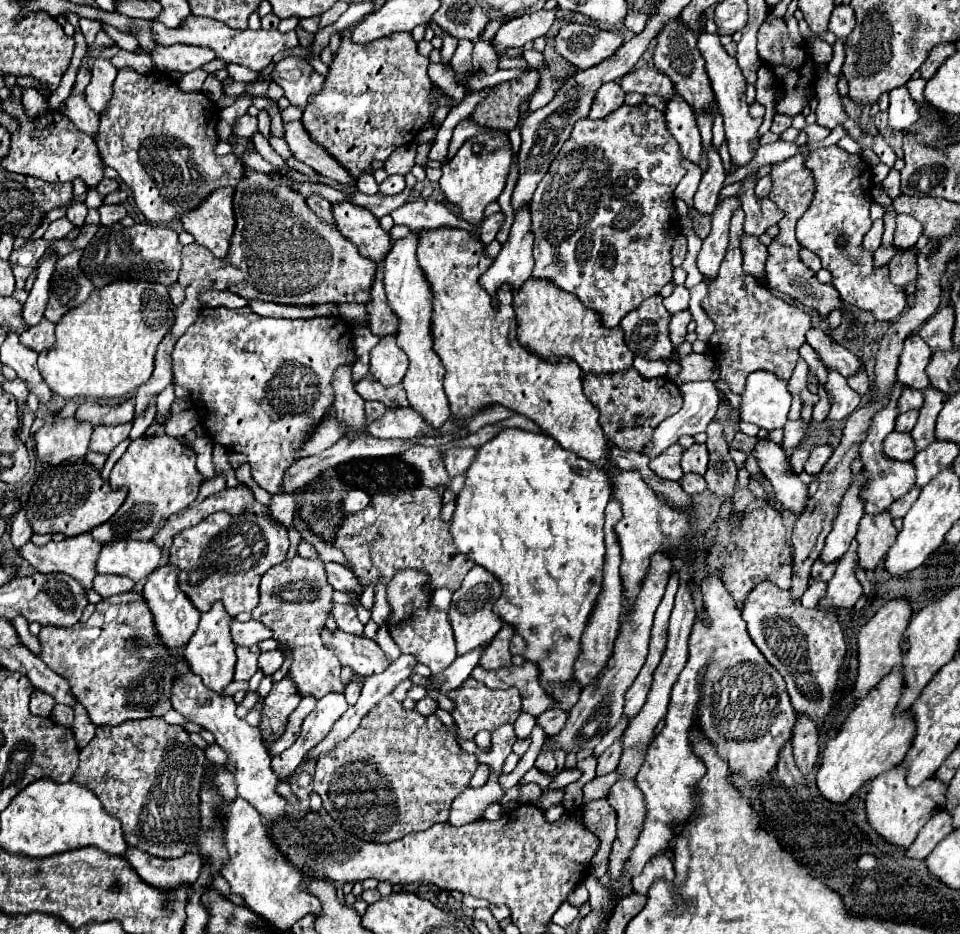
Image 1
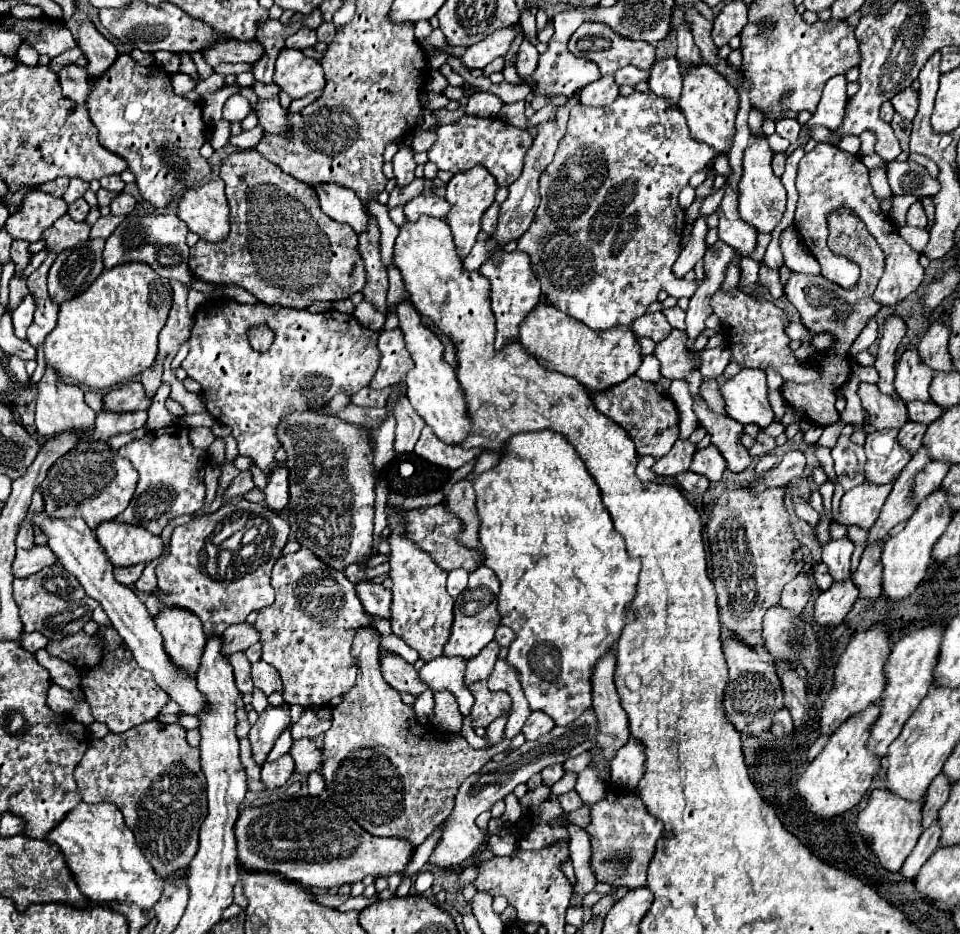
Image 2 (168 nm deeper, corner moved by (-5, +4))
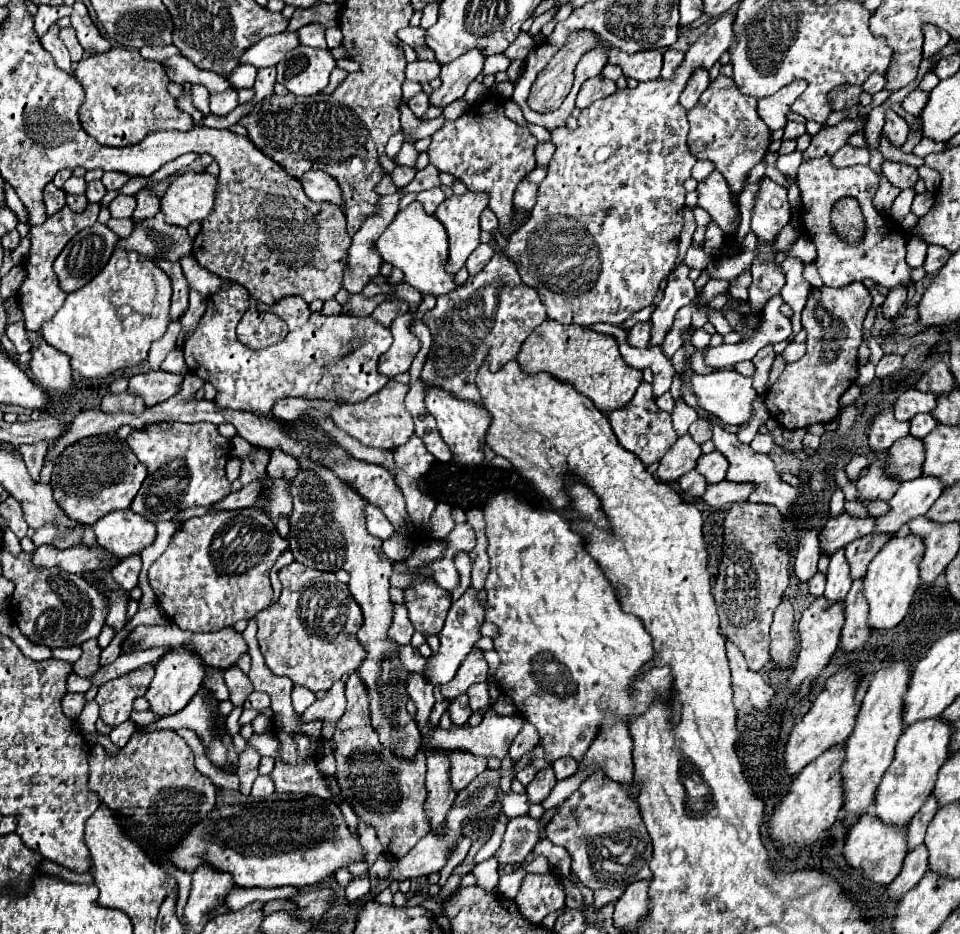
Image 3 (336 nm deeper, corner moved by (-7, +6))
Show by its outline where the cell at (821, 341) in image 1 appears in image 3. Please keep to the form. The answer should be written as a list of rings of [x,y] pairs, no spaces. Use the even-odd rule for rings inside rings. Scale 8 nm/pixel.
[[[885,354],[881,358],[881,362],[877,364],[877,368],[875,368],[875,376],[877,378],[885,378],[889,374],[895,374],[899,368],[901,368],[901,356],[897,356],[897,354]]]

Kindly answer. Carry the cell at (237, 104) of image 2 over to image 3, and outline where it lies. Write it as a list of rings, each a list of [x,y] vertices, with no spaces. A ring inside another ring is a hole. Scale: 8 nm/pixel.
[[[225,90],[221,94],[211,94],[209,98],[209,106],[211,106],[211,112],[213,114],[227,114],[231,110],[235,110],[235,106],[239,106],[239,100],[237,100],[237,90]]]

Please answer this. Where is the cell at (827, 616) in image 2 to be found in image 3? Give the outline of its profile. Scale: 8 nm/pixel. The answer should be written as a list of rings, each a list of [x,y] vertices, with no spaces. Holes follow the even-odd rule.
[[[819,596],[801,614],[801,620],[797,624],[797,632],[799,632],[799,638],[801,638],[801,650],[799,650],[799,656],[797,656],[797,662],[795,662],[795,670],[793,670],[793,674],[789,676],[789,682],[787,682],[787,686],[793,694],[799,690],[799,686],[805,678],[817,680],[821,670],[829,664],[831,654],[839,646],[839,636],[841,636],[843,624],[845,624],[845,602],[843,600],[837,600],[837,602],[829,604],[825,596]]]

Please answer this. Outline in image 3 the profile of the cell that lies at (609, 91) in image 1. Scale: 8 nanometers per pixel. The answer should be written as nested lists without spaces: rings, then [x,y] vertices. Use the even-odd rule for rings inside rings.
[[[603,76],[589,78],[589,80],[581,86],[581,90],[579,90],[579,94],[577,94],[577,108],[587,108],[591,102],[601,100],[601,98],[607,98],[607,96],[611,96],[615,90],[617,90],[617,86],[615,86],[613,80],[607,80],[607,78],[603,78]]]

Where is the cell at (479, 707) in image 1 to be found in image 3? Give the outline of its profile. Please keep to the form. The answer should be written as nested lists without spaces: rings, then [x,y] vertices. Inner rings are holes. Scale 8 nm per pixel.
[[[481,682],[481,684],[473,684],[469,690],[467,690],[467,696],[469,696],[469,706],[473,712],[487,712],[491,708],[491,698],[489,698],[489,690],[487,690],[487,684]]]

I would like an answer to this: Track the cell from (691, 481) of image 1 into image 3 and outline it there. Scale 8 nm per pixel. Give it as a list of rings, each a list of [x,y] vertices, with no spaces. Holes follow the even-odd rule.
[[[691,470],[691,472],[687,472],[685,476],[679,478],[679,486],[689,496],[703,496],[705,490],[707,490],[707,480],[699,472]]]

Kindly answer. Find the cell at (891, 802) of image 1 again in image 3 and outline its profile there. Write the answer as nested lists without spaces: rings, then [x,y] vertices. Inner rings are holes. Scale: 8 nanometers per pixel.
[[[863,814],[857,824],[847,834],[847,844],[843,848],[843,854],[847,862],[855,868],[867,874],[877,884],[891,884],[895,876],[901,872],[903,860],[907,856],[907,826],[893,826],[877,818],[875,814]],[[863,860],[873,864],[863,864]]]

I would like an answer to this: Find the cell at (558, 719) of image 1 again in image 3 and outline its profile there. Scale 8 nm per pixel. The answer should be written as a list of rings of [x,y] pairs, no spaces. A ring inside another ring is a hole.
[[[523,718],[523,728],[521,732],[515,736],[511,748],[509,748],[509,754],[513,760],[519,760],[519,756],[523,756],[527,750],[531,750],[535,744],[539,742],[539,732],[535,730],[535,726]]]

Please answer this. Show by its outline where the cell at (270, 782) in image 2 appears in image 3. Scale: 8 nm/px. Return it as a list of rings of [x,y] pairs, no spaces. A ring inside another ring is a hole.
[[[259,776],[255,782],[253,782],[253,790],[251,790],[251,796],[255,798],[263,798],[263,796],[269,796],[275,792],[275,784],[271,782],[271,776]]]

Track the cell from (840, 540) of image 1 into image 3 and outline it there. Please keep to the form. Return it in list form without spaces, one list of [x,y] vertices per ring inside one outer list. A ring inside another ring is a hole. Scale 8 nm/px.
[[[839,548],[831,556],[831,564],[827,570],[827,588],[825,588],[825,598],[829,602],[843,600],[851,588],[851,574],[849,574],[849,564],[845,558],[845,550]]]

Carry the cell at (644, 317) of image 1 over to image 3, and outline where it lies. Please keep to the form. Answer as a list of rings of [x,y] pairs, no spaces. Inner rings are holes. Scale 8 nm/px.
[[[637,322],[631,330],[629,330],[629,340],[633,346],[637,348],[647,348],[651,342],[651,322]]]

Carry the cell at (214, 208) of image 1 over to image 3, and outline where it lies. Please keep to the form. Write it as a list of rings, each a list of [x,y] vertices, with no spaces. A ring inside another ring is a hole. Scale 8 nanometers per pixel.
[[[187,172],[167,188],[161,210],[165,212],[167,224],[189,226],[191,222],[207,220],[215,210],[215,200],[217,178],[209,172]]]

